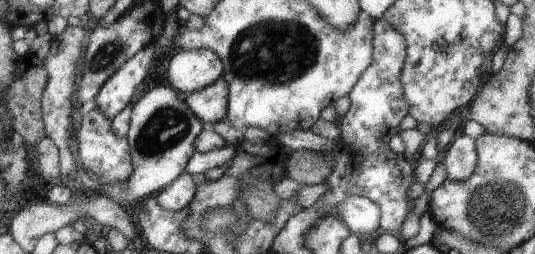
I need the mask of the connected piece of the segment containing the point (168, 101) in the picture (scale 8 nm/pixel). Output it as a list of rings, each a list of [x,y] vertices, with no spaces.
[[[166,85],[155,87],[152,91],[138,99],[132,106],[129,130],[126,135],[131,153],[132,175],[125,183],[108,182],[107,184],[103,184],[95,180],[91,189],[95,193],[110,196],[116,201],[121,201],[122,204],[127,204],[132,201],[134,203],[141,202],[147,197],[154,196],[161,189],[167,188],[172,181],[185,172],[186,164],[195,152],[194,140],[203,129],[204,124],[192,113],[192,110],[186,105],[186,102],[180,100],[172,87],[166,87]]]

